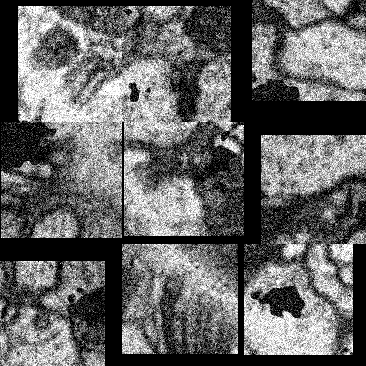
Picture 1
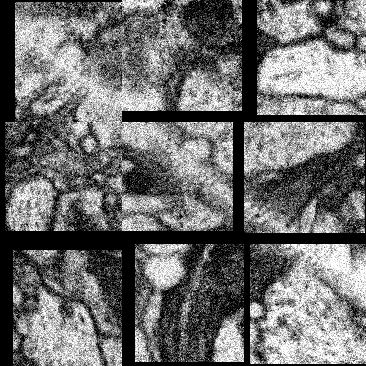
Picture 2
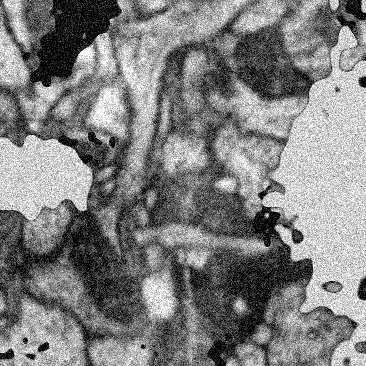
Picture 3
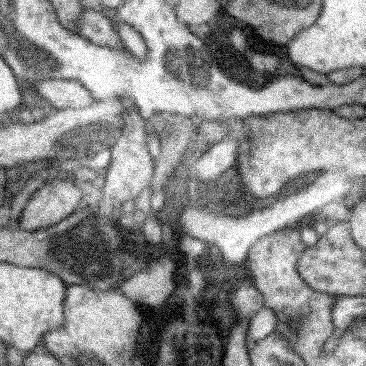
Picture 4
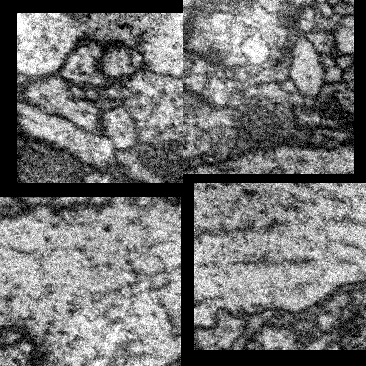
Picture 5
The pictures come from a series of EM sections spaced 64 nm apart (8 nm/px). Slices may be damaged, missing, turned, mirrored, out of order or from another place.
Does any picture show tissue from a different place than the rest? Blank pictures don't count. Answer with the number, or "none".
5

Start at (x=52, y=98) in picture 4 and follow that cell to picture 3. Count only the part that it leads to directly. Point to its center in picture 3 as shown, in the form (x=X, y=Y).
(x=110, y=111)

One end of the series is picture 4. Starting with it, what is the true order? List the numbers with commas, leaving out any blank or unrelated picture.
4, 3, 2, 1

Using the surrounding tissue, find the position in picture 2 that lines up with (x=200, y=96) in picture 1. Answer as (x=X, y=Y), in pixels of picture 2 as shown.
(x=196, y=86)

